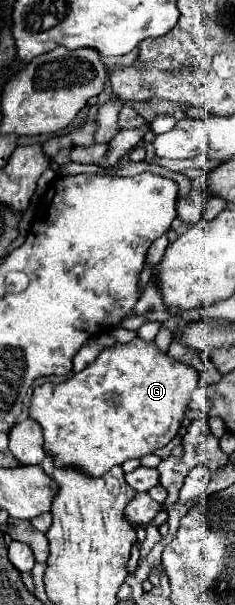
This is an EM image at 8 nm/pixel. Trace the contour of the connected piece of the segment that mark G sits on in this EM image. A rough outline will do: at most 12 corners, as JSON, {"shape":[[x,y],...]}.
{"shape":[[155,342],[35,388],[57,468],[99,478],[177,436],[199,374]]}

